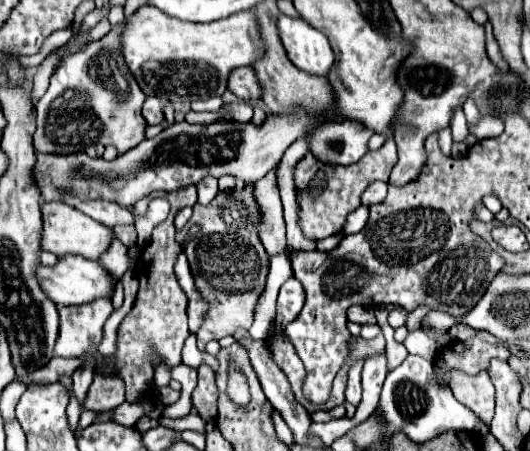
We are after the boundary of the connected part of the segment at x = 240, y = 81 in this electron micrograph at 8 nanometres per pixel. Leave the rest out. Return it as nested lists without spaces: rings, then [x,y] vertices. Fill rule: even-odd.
[[[239,67],[231,71],[231,77],[227,79],[227,89],[245,101],[261,97],[261,89],[259,89],[255,71],[251,67]]]

